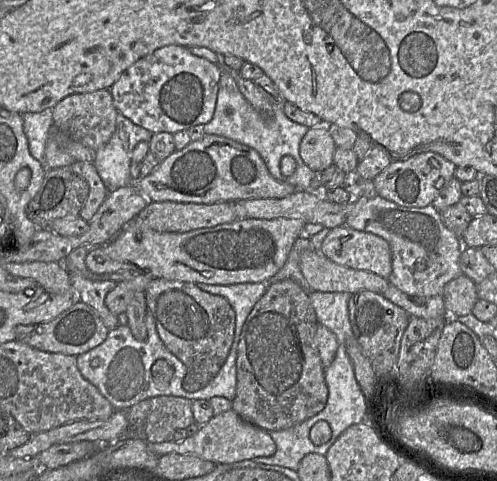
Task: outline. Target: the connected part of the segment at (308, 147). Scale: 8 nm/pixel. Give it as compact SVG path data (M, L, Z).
M323 124L309 128L301 140L299 153L311 170L321 172L333 165L336 147L327 125Z

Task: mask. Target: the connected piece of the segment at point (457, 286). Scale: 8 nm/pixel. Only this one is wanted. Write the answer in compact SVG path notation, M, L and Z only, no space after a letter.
M462 274L445 285L442 297L448 317L466 316L478 300L477 284Z

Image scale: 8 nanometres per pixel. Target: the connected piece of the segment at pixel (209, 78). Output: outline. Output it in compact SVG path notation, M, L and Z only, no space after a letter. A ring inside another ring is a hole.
M168 45L148 54L129 68L110 87L119 113L151 133L189 130L208 123L215 111L222 68L193 55L186 47Z

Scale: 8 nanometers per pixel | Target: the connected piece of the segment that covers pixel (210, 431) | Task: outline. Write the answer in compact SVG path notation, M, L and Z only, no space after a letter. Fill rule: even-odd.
M233 409L213 417L201 425L197 433L181 442L147 443L148 449L160 457L168 453L193 455L215 464L227 464L256 457L272 456L276 445L268 431L244 421Z

